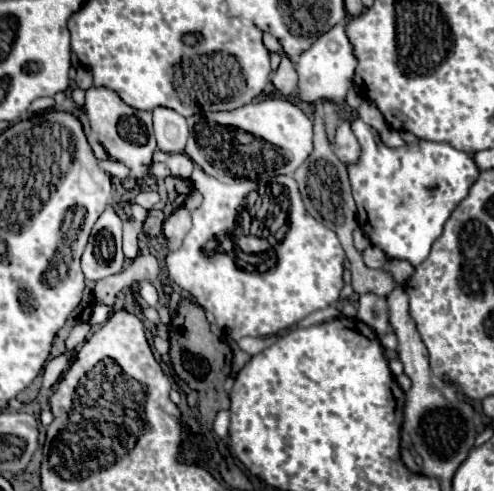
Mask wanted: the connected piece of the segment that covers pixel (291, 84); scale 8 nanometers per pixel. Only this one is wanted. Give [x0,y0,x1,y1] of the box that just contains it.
[271,55,297,97]

